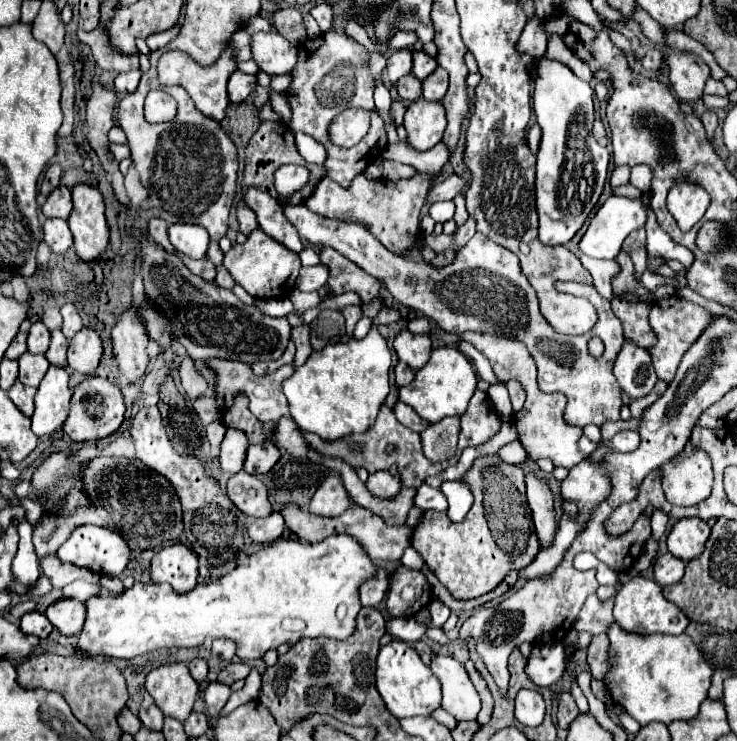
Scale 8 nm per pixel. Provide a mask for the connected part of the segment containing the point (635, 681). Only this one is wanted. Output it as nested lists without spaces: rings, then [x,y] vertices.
[[[613,623],[607,629],[607,635],[611,653],[615,655],[615,667],[607,677],[609,693],[639,725],[651,721],[669,725],[677,719],[693,719],[699,713],[699,705],[707,699],[713,669],[685,633],[677,637],[633,635]]]

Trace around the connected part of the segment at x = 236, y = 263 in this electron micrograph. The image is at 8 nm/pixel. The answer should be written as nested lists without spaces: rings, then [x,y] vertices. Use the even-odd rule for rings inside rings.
[[[255,229],[247,241],[243,245],[233,245],[223,259],[225,269],[231,273],[233,281],[237,285],[241,285],[249,295],[257,297],[257,299],[271,299],[271,297],[283,297],[289,289],[293,291],[295,287],[295,279],[299,275],[301,263],[299,263],[299,255],[291,253],[289,249],[285,249],[281,243],[273,241],[271,237],[267,237],[261,229]]]

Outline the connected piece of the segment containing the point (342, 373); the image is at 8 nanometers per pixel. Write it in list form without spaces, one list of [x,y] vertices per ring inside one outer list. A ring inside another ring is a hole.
[[[371,329],[363,339],[327,343],[321,351],[313,351],[305,365],[297,367],[295,373],[283,381],[291,417],[299,429],[317,433],[321,439],[363,433],[375,423],[379,407],[389,393],[389,365],[391,351],[377,329]]]

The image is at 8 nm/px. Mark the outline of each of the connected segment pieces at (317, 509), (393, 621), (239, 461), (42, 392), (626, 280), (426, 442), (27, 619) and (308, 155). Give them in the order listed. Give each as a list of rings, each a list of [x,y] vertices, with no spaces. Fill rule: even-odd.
[[[329,475],[315,491],[309,511],[323,517],[337,517],[343,515],[345,509],[349,509],[353,501],[349,501],[349,493],[345,491],[345,485],[339,475]]]
[[[415,617],[390,618],[386,621],[386,633],[394,638],[415,642],[421,639],[425,634],[426,628],[419,624]]]
[[[227,429],[225,439],[221,443],[221,453],[219,453],[221,469],[225,473],[239,473],[245,463],[247,447],[249,447],[247,435],[241,429]]]
[[[49,365],[37,395],[35,395],[35,413],[31,417],[33,433],[37,437],[49,437],[61,429],[67,411],[69,411],[69,367]]]
[[[619,253],[617,255],[617,263],[621,265],[621,273],[613,279],[613,295],[625,295],[625,293],[633,293],[637,295],[637,283],[633,283],[633,263],[629,255]]]
[[[445,417],[443,421],[429,425],[421,433],[425,457],[433,463],[449,461],[449,457],[453,457],[457,453],[459,431],[461,431],[459,417]]]
[[[33,611],[33,613],[27,613],[27,615],[21,617],[21,631],[23,633],[37,635],[37,637],[45,639],[51,633],[51,629],[53,629],[51,621],[39,611]]]
[[[297,133],[295,135],[295,143],[297,143],[297,149],[301,153],[301,157],[307,161],[307,163],[315,163],[315,165],[323,165],[325,163],[325,147],[315,141],[313,137],[305,135],[305,133]]]

